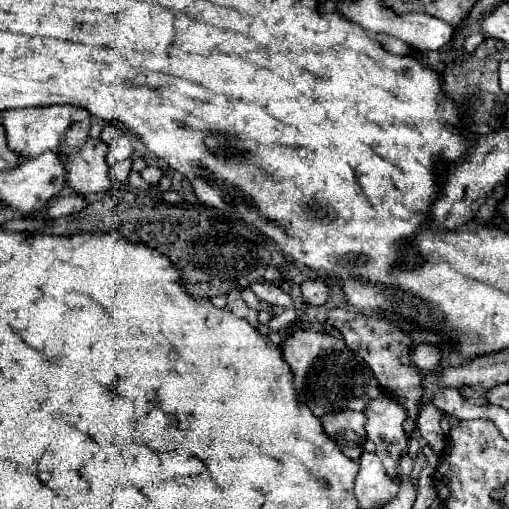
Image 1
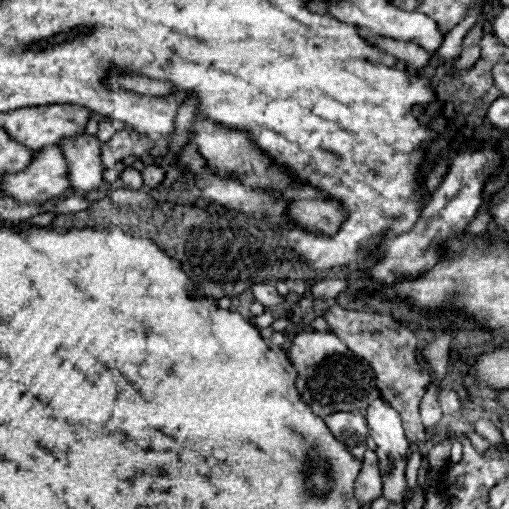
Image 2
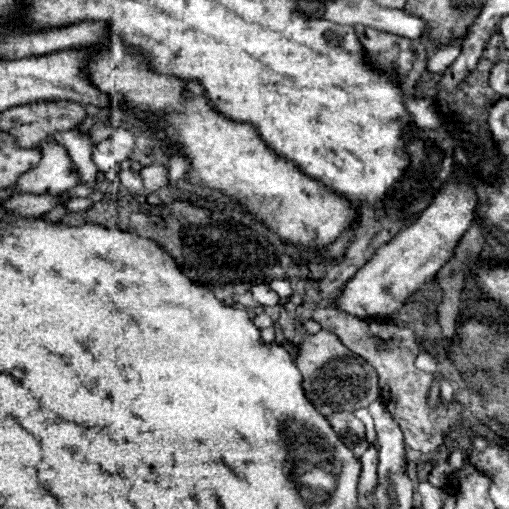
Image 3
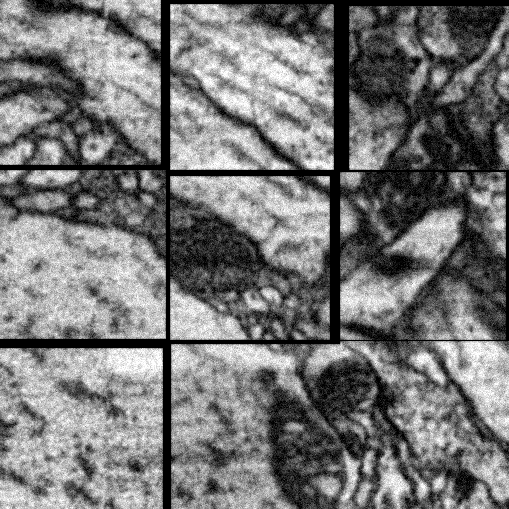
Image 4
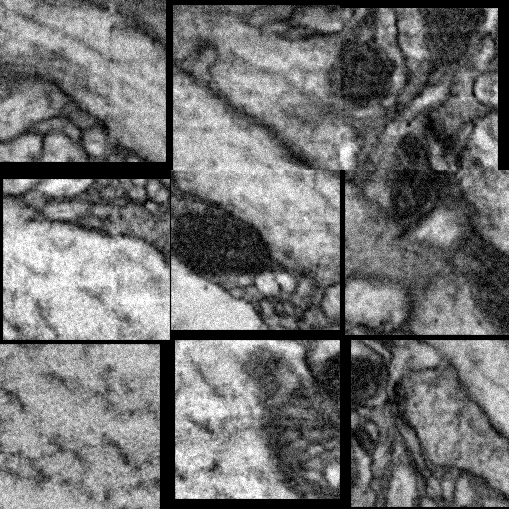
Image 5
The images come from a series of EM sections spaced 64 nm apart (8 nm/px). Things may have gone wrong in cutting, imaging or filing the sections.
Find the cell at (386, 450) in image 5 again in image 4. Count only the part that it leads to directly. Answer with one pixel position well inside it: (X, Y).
(369, 457)

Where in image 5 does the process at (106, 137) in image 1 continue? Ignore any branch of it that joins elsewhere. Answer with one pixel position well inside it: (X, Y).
(81, 119)

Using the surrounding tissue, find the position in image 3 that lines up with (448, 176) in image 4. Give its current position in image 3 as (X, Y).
(452, 174)

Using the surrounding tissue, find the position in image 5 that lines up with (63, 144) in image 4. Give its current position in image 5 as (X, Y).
(68, 141)

